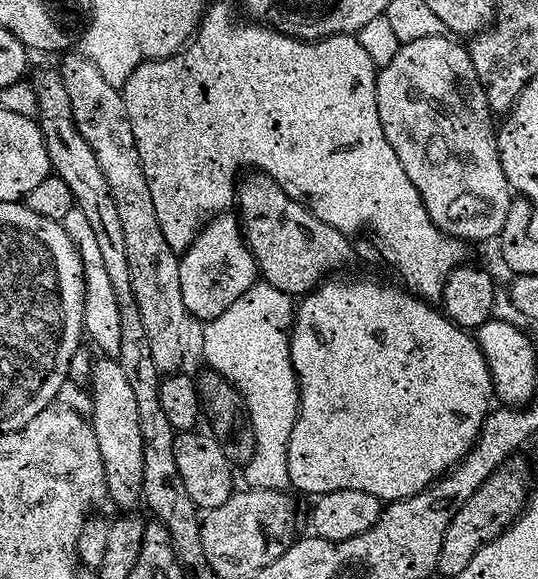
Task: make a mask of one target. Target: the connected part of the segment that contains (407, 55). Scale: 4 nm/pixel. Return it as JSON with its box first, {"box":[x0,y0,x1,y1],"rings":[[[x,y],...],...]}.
{"box":[376,35,514,243],"rings":[[[448,35],[403,42],[394,57],[379,66],[376,98],[382,131],[390,147],[394,147],[398,163],[402,163],[406,175],[410,175],[410,183],[420,192],[430,219],[447,236],[471,243],[499,238],[514,193],[502,171],[500,152],[496,149],[498,129],[495,124],[492,126],[492,108],[488,106],[467,48],[459,43]]]}

